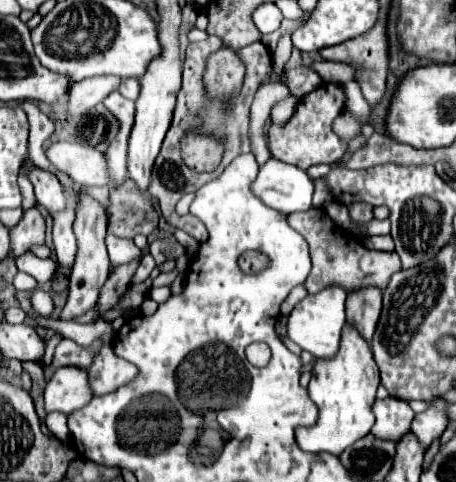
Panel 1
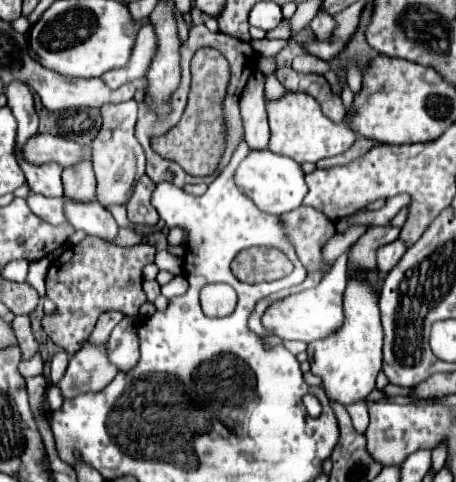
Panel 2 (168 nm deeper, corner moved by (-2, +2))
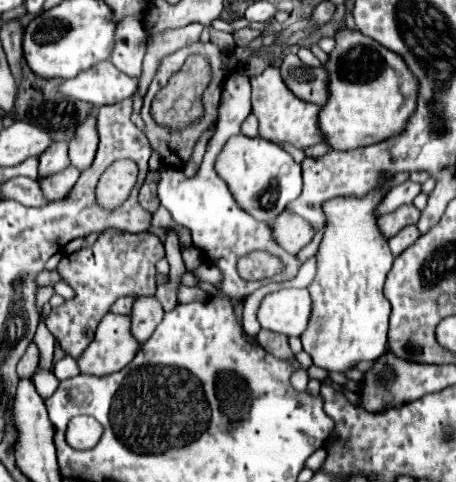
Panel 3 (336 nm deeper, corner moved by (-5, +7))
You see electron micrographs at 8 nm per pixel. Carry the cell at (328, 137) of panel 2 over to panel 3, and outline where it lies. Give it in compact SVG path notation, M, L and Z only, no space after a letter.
M268 67L264 73L252 77L250 83L252 83L252 113L258 119L260 137L268 141L288 141L298 149L322 143L322 137L318 135L318 125L316 125L316 113L320 111L320 107L300 101L284 85L284 81L280 81L278 67Z

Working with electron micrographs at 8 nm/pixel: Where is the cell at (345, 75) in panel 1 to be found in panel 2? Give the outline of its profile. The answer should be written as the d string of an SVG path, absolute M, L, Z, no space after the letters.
M301 54L301 56L297 56L293 60L293 68L297 72L315 72L315 74L325 74L325 72L331 70L331 66L325 60L317 58L313 54Z

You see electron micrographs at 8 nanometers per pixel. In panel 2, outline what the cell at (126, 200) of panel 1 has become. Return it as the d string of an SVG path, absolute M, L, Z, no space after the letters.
M141 176L135 184L133 196L127 202L127 218L135 226L155 226L159 222L159 214L151 204L151 194L155 184L149 176Z

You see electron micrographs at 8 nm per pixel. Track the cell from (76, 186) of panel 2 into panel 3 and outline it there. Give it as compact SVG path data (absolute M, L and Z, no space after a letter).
M86 117L78 127L74 137L70 139L70 161L80 171L88 169L92 165L94 155L98 149L98 131L96 131L96 117Z

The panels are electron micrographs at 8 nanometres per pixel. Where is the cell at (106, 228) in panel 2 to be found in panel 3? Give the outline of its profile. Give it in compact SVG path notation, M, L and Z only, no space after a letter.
M68 165L60 173L54 173L50 177L38 179L38 183L40 183L40 189L42 189L44 197L48 201L56 201L56 199L60 199L60 197L64 197L64 195L70 193L70 189L76 183L78 175L80 175L80 171L74 165Z

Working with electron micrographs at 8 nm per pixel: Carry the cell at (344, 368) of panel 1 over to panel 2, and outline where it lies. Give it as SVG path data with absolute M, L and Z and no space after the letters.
M359 274L355 278L349 278L343 298L345 320L339 334L321 342L311 342L307 348L311 372L323 380L323 390L327 398L345 408L367 400L367 396L375 390L375 378L381 372L383 334L377 310L379 294L373 290L375 280L375 274Z

